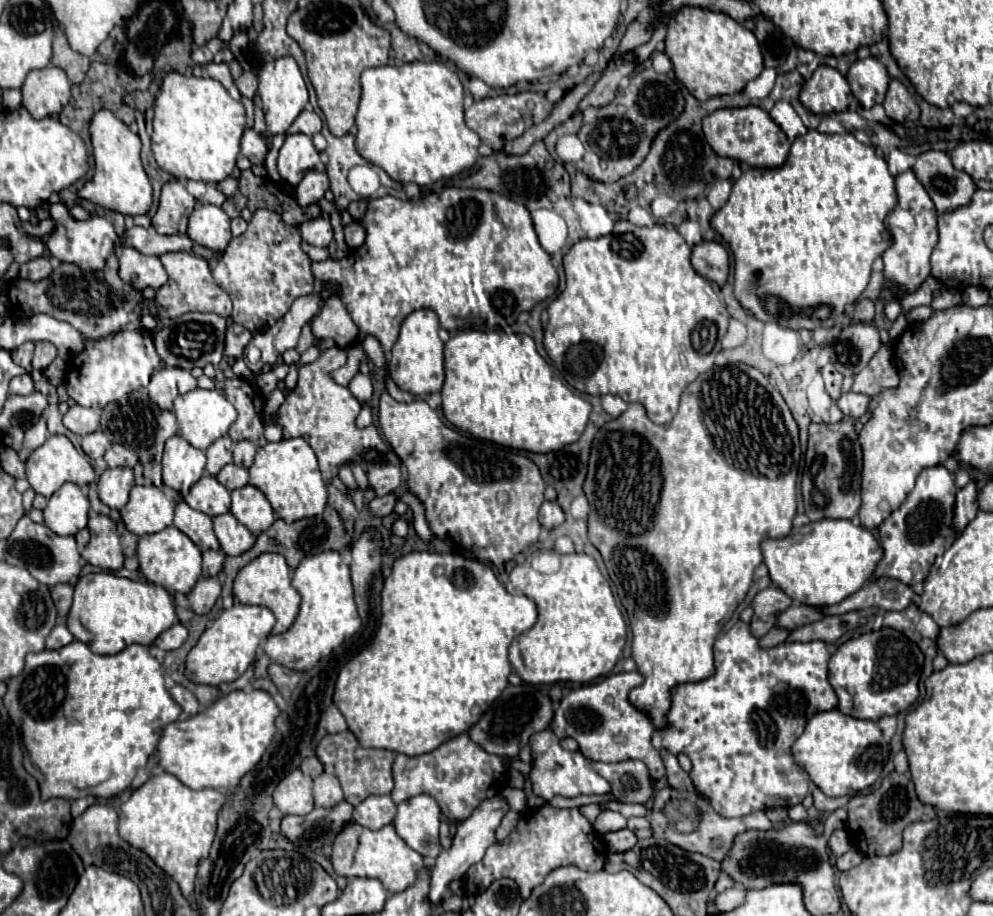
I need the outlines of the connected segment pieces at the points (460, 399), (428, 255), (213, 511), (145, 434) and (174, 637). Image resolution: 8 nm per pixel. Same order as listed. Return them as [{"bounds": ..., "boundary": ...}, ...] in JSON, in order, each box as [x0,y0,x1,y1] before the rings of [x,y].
[{"bounds":[441,329,591,453],"boundary":[[[475,329],[459,331],[445,343],[445,383],[441,389],[443,413],[457,429],[485,441],[533,453],[559,451],[581,437],[591,413],[591,403],[575,395],[564,380],[557,381],[557,378],[553,377],[551,365],[537,353],[535,341],[529,335],[507,335],[503,331],[485,333]]]},{"bounds":[311,187,557,355],"boundary":[[[445,187],[441,193],[431,193],[417,201],[385,195],[369,201],[361,225],[365,229],[365,243],[357,251],[352,250],[339,261],[328,258],[311,263],[311,269],[317,281],[337,287],[339,299],[359,327],[357,339],[377,337],[385,355],[391,353],[397,341],[401,321],[415,309],[433,309],[441,327],[451,333],[465,329],[465,325],[507,329],[523,311],[531,311],[539,301],[553,297],[557,291],[557,271],[551,265],[549,253],[537,241],[529,211],[499,193]]]},{"bounds":[185,477,231,517],"boundary":[[[201,477],[185,495],[185,503],[209,517],[229,513],[231,495],[215,477]]]},{"bounds":[103,393,177,463],"boundary":[[[131,393],[123,401],[117,401],[117,405],[111,405],[111,411],[113,413],[107,419],[107,427],[103,425],[105,435],[111,435],[109,437],[111,443],[127,445],[129,449],[133,449],[137,453],[141,463],[149,463],[153,459],[161,461],[165,441],[177,433],[175,415],[171,411],[159,409],[151,399],[137,397],[137,393]]]},{"bounds":[155,623,187,651],"boundary":[[[175,623],[173,627],[169,627],[167,631],[163,631],[157,639],[155,639],[155,645],[165,649],[165,651],[171,651],[171,649],[177,649],[183,645],[183,641],[187,639],[187,629],[181,625],[181,623]]]}]

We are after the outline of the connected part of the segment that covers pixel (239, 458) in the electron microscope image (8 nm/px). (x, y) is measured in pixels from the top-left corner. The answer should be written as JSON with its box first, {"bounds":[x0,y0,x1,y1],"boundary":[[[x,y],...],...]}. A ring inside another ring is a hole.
{"bounds":[233,441,257,469],"boundary":[[[237,441],[233,445],[233,463],[239,465],[239,467],[249,469],[253,459],[255,459],[255,453],[257,453],[257,445],[255,443],[251,443],[251,441]]]}

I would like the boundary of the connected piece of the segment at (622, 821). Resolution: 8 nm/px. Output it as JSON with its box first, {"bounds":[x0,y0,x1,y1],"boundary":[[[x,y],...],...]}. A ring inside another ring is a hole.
{"bounds":[593,809,627,835],"boundary":[[[609,809],[601,811],[601,813],[597,815],[595,823],[593,823],[593,827],[595,827],[595,831],[597,831],[599,835],[611,833],[611,831],[619,831],[619,829],[623,829],[625,825],[627,825],[627,819],[625,819],[621,813],[615,813],[615,811],[609,811]]]}

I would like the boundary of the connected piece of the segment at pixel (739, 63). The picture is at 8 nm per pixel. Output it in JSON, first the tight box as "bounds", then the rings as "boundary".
{"bounds":[665,7,763,101],"boundary":[[[681,7],[669,19],[665,39],[665,53],[673,63],[675,77],[699,101],[739,93],[763,71],[763,55],[755,35],[725,13],[715,13],[701,7]]]}

